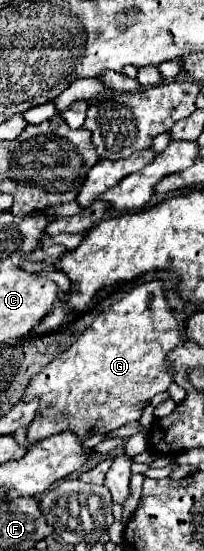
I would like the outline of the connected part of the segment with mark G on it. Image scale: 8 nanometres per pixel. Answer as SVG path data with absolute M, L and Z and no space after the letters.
M160 280L132 286L118 302L104 308L94 322L78 336L78 340L54 358L42 372L38 372L26 386L20 402L30 402L38 398L38 410L26 436L30 442L40 442L52 434L70 430L80 440L86 440L94 434L112 432L128 422L134 422L142 416L144 404L154 398L158 392L166 392L172 384L172 374L166 370L166 354L174 350L182 340L182 328L178 322L178 312L166 308L166 298Z

